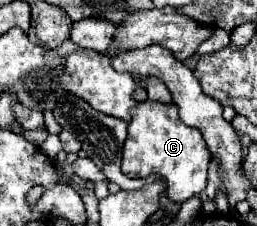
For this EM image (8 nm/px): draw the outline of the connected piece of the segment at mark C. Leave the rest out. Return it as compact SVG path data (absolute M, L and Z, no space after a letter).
M145 100L139 102L139 108L135 108L131 114L133 118L127 128L129 134L123 146L121 172L129 178L147 178L151 174L165 178L169 186L169 198L179 204L201 194L207 186L207 168L211 162L201 132L183 124L175 104Z

